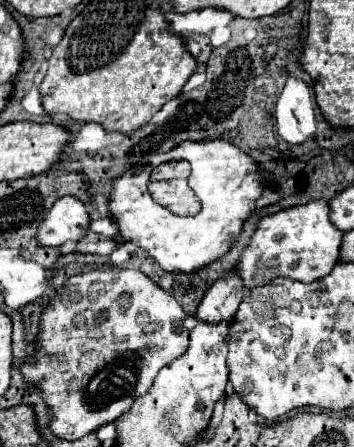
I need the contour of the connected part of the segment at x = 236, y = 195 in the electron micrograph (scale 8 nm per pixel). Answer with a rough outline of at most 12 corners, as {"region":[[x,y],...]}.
{"region":[[225,139],[183,141],[203,205],[149,195],[151,166],[115,179],[119,235],[191,273],[239,237],[269,183]]}

